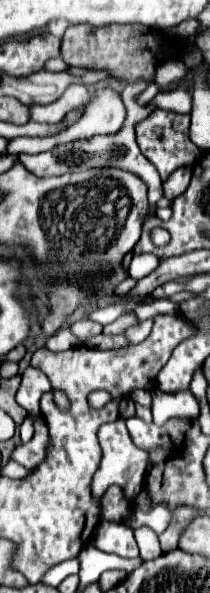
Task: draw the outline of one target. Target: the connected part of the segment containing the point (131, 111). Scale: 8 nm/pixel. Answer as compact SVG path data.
M137 81L132 85L126 85L124 91L122 91L122 101L126 105L126 121L124 121L124 129L122 133L114 133L114 137L92 137L88 141L78 141L78 143L66 143L66 145L60 145L60 147L54 147L52 151L46 151L46 153L38 153L38 155L20 155L20 163L24 163L30 173L34 175L40 175L40 177L48 177L48 175L64 175L64 173L72 173L72 171L80 171L86 167L100 167L100 165L112 165L112 167L118 167L138 175L148 187L148 201L150 201L150 207L156 209L156 203L164 197L162 190L162 180L159 173L152 163L144 157L136 143L136 125L140 121L146 119L148 113L152 113L150 107L140 107L136 101L134 101L134 95L138 95L144 89L146 89L150 83L146 81Z

